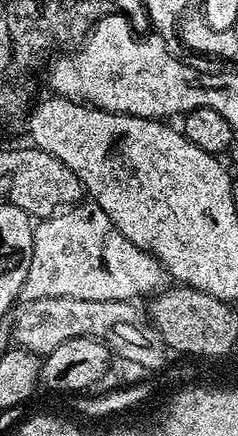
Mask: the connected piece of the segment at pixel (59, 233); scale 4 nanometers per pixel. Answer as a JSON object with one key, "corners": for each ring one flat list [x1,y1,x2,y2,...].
{"corners":[[77,202,54,216,43,217,32,230,32,257,26,282,20,291,20,300,27,302,38,298,86,298,87,300,135,301,135,296,148,296,165,287,166,273,160,261,146,250,134,246,110,222,106,210,91,202]]}

